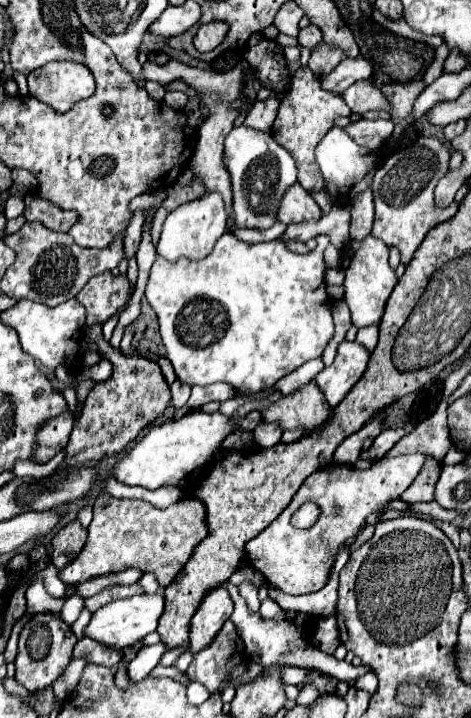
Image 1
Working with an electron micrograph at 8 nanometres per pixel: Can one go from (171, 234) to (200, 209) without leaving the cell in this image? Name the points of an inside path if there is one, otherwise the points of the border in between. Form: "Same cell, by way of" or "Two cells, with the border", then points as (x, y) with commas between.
Same cell, by way of (182, 216)

